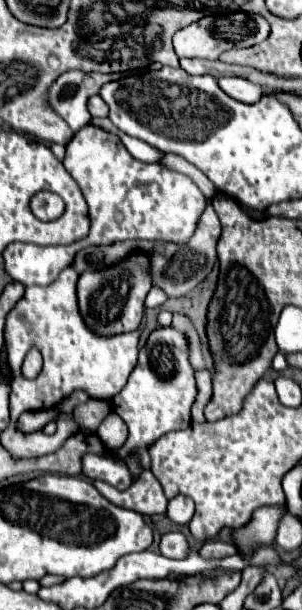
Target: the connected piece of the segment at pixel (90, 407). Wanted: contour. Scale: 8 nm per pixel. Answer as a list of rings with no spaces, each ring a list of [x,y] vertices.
[[[87,400],[85,404],[77,406],[73,410],[73,418],[79,426],[83,428],[89,428],[89,430],[97,430],[97,426],[103,422],[103,418],[111,412],[111,408],[103,402],[103,400]]]

